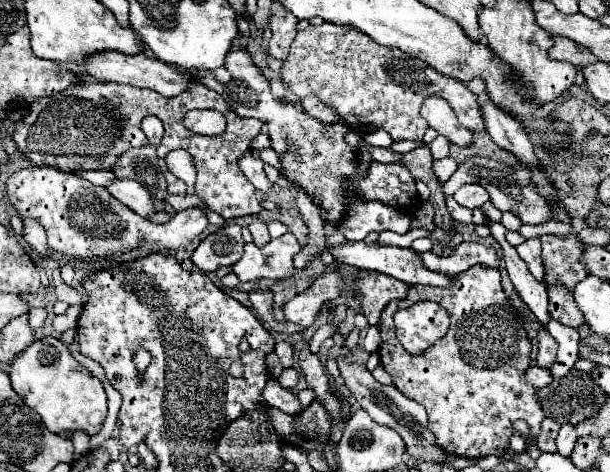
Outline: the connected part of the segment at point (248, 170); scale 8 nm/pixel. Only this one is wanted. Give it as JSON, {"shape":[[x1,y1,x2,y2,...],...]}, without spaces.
{"shape":[[250,150,244,158,238,160,238,166,240,166,240,170,244,172,244,176,254,184,256,190,268,194,268,192,274,188,274,184,268,180,268,176,266,176,266,172,264,172,264,168,262,168,264,162,262,162,262,158,260,158,260,152]]}

